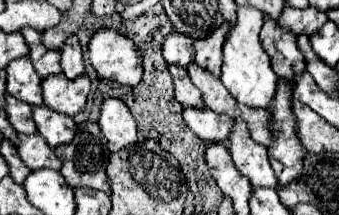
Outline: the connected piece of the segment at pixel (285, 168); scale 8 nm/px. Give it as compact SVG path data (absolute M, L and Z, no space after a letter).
M278 82L278 96L274 98L274 128L278 128L278 140L270 144L268 158L280 180L280 186L288 186L302 172L302 160L306 150L298 138L298 120L292 112L292 90Z

